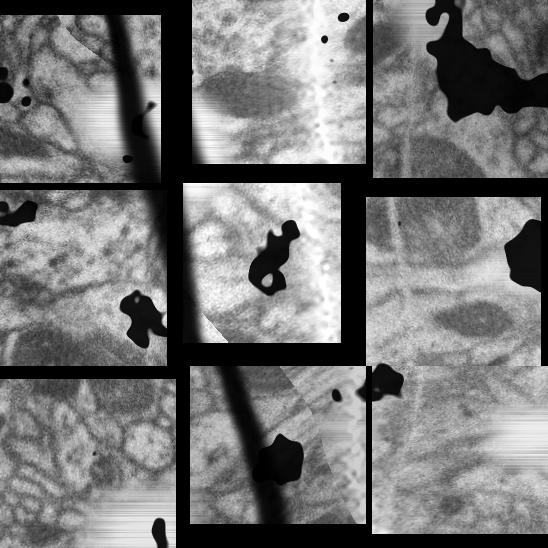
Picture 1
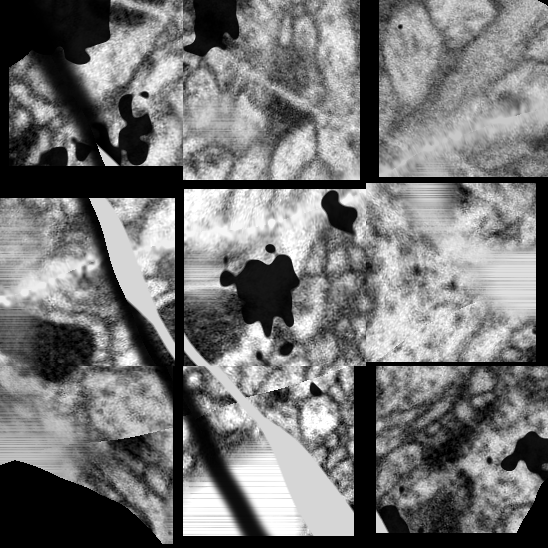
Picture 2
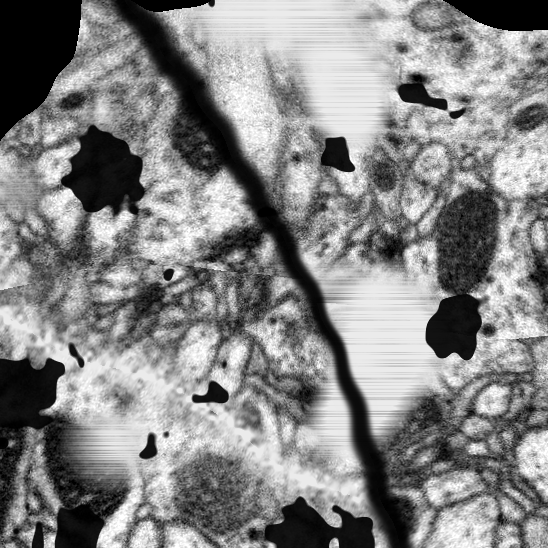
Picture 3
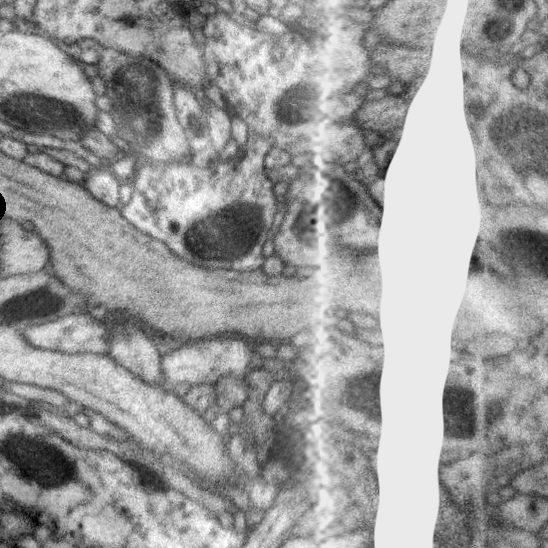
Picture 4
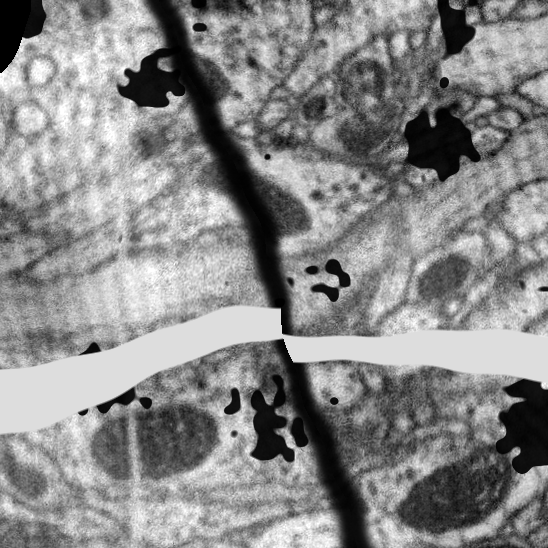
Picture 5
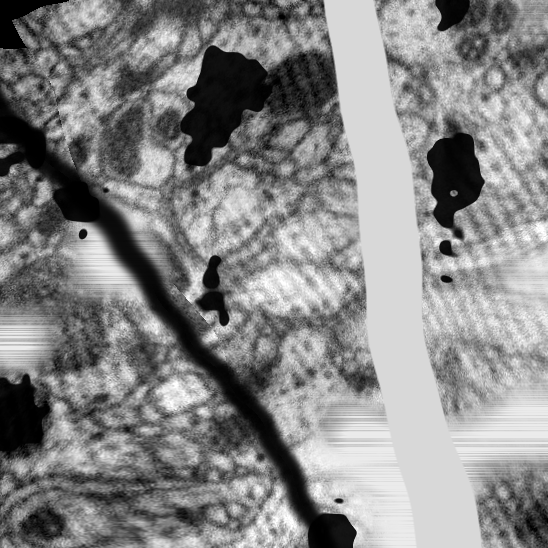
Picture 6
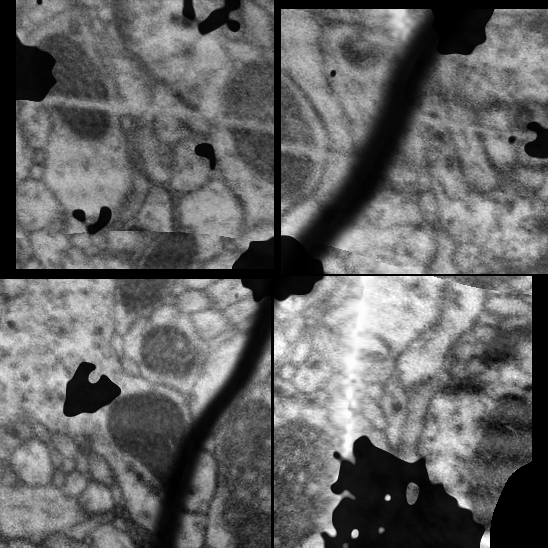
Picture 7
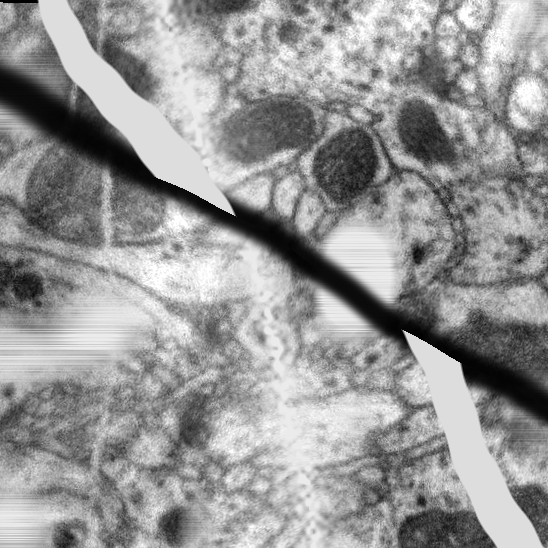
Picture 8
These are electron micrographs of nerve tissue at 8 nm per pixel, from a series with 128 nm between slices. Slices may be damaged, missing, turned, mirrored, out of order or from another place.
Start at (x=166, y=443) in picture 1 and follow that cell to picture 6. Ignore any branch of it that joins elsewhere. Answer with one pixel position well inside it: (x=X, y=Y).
(x=185, y=390)

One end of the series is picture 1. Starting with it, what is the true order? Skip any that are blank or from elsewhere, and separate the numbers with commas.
1, 8, 7, 2, 6, 3, 5, 4

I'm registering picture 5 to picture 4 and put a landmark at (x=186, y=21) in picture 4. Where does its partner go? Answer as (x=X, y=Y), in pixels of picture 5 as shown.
(x=324, y=16)

